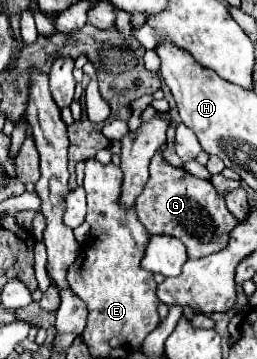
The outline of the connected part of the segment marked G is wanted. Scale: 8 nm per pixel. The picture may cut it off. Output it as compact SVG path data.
M161 149L155 153L149 165L149 181L139 195L137 217L149 233L173 235L187 247L189 259L201 259L227 247L227 235L237 225L237 219L227 211L221 195L215 193L211 181L199 179L185 169L169 165L161 157Z

